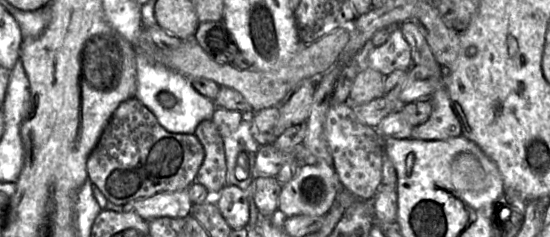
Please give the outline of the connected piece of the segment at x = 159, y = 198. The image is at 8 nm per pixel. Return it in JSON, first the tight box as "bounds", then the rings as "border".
{"bounds":[105,188,192,221],"border":[[[188,188],[175,192],[161,192],[132,201],[122,207],[107,203],[105,209],[135,212],[145,221],[160,217],[185,218],[191,213],[192,202]]]}

